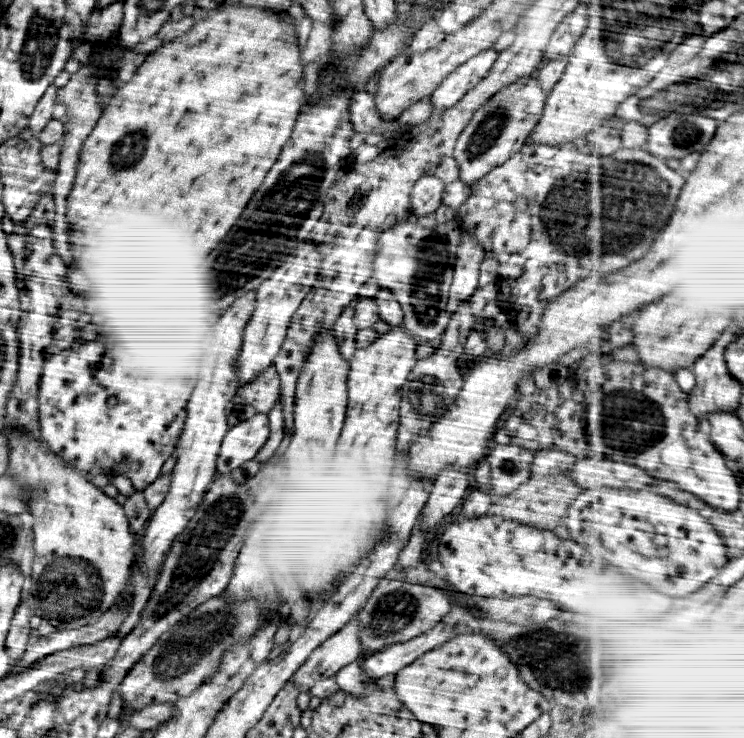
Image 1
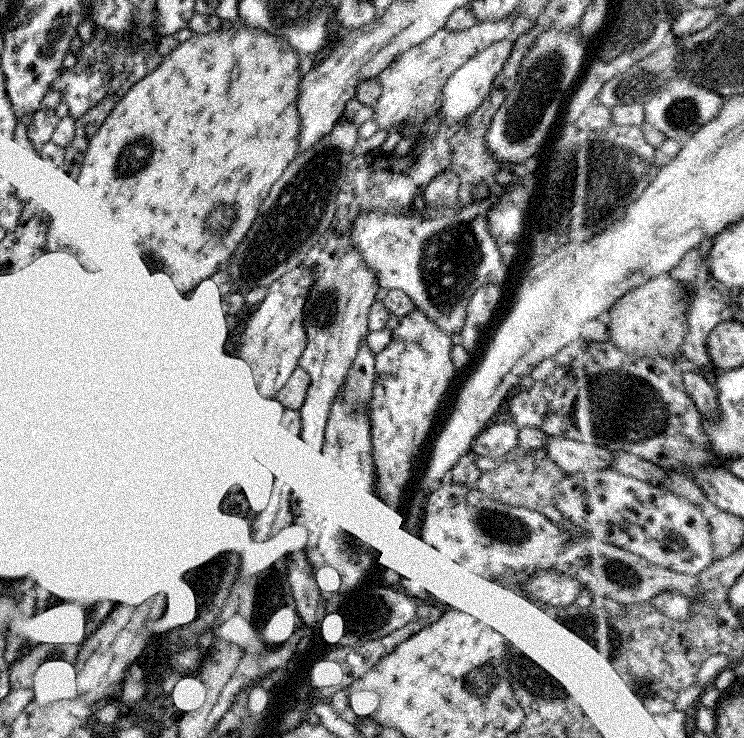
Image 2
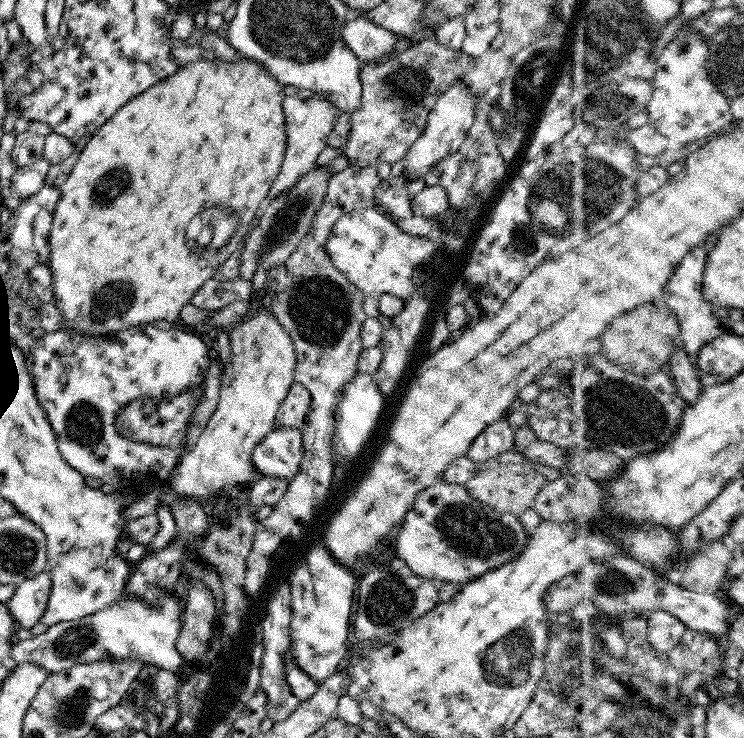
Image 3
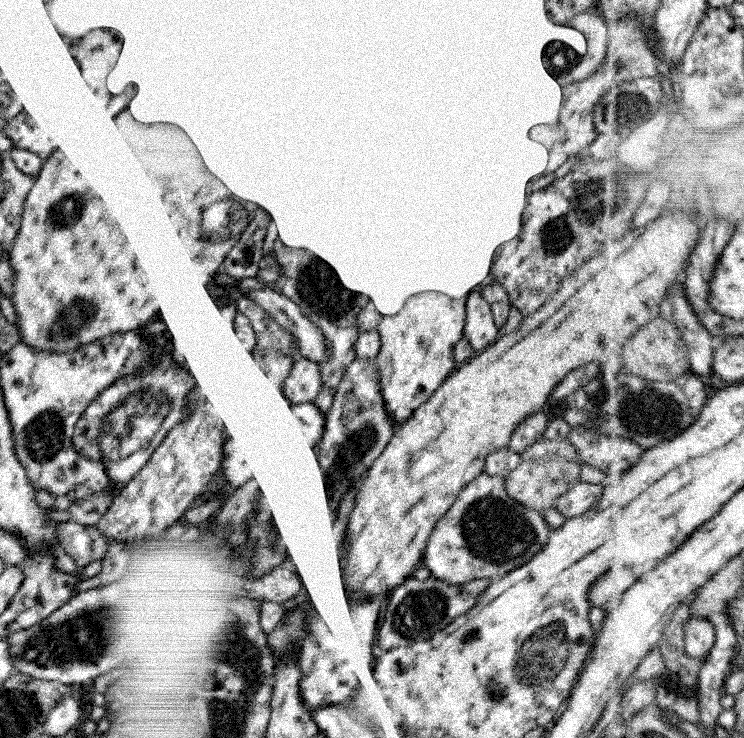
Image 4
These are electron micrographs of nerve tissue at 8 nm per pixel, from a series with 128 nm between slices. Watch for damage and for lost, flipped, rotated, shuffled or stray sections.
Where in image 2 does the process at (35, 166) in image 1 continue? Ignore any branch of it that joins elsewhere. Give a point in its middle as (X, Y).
(7, 211)

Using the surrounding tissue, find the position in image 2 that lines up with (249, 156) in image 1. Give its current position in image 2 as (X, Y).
(264, 151)

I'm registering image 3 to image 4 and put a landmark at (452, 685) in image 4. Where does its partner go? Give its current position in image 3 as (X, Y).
(433, 679)

